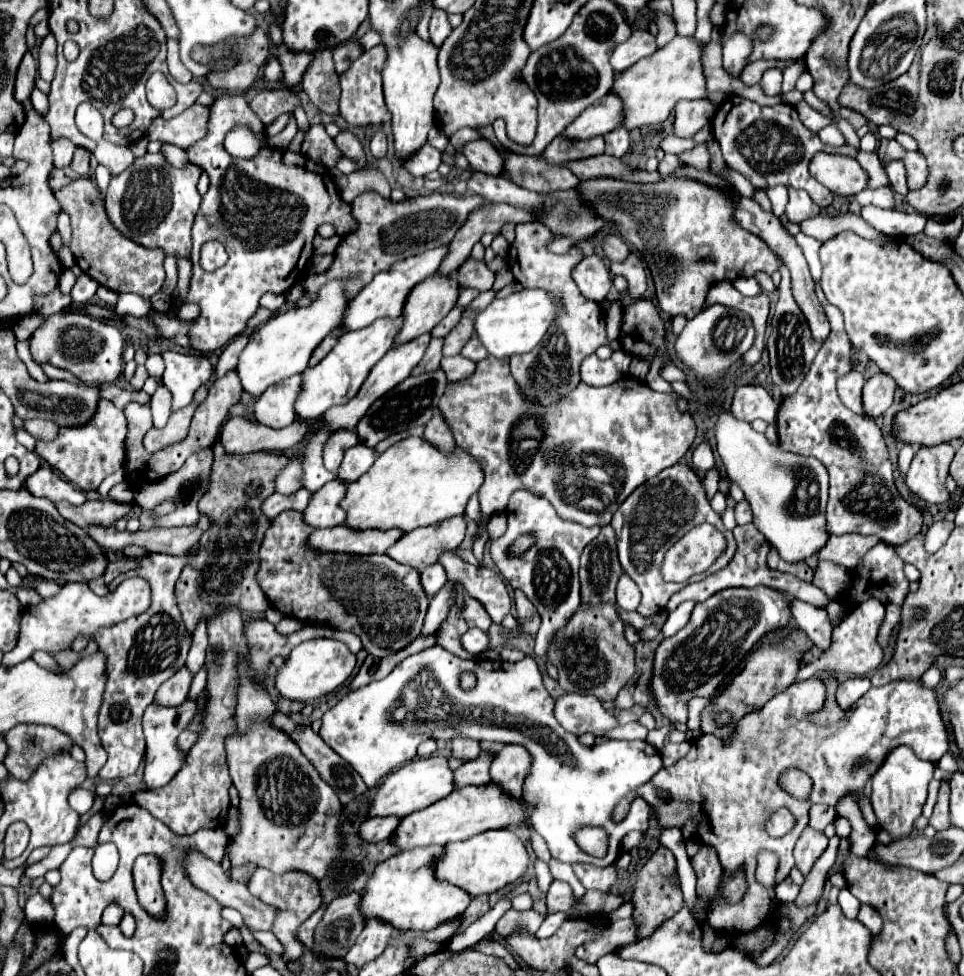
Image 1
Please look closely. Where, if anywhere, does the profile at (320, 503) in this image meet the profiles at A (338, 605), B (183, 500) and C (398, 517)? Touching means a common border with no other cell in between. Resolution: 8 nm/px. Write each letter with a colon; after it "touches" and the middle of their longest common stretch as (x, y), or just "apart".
A: touches (304, 521)
B: apart
C: touches (343, 507)

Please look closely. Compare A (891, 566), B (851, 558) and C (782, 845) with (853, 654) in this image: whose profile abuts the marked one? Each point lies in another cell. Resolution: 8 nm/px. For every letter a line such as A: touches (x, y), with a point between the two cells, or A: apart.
A: touches (884, 616)
B: apart
C: touches (807, 679)

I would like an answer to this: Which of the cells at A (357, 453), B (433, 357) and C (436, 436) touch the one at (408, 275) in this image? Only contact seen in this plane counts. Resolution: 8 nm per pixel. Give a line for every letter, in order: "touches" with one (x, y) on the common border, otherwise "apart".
A: apart
B: apart
C: apart

